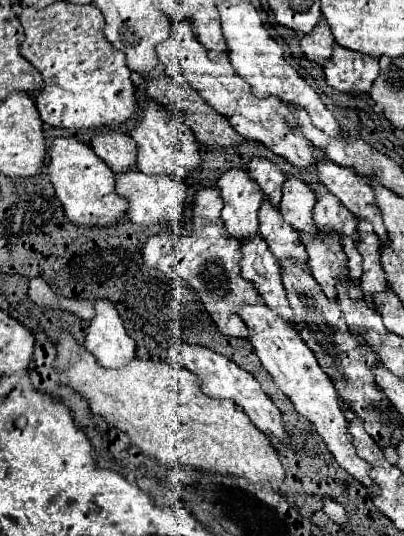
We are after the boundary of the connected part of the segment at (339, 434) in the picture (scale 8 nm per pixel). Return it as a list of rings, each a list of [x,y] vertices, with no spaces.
[[[264,302],[242,306],[240,318],[244,320],[244,324],[250,330],[250,338],[248,340],[252,342],[262,366],[268,370],[268,374],[272,376],[276,386],[292,400],[294,408],[314,424],[316,432],[324,438],[328,450],[334,454],[334,458],[340,464],[340,468],[344,468],[348,474],[352,474],[364,486],[374,486],[374,482],[368,476],[368,470],[370,470],[368,462],[362,460],[356,454],[354,446],[352,446],[350,434],[346,430],[346,418],[344,418],[342,408],[338,404],[338,394],[334,390],[334,384],[328,378],[328,374],[318,366],[318,360],[314,358],[314,352],[310,352],[306,342],[302,342],[296,326],[294,324],[286,324]]]

